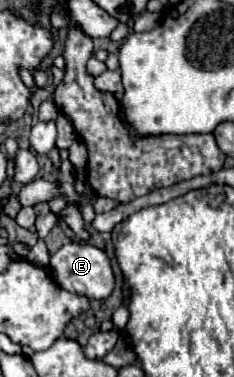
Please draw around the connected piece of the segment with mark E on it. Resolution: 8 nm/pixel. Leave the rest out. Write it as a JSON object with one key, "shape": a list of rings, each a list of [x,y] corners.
{"shape":[[[65,243],[57,249],[55,255],[51,255],[51,271],[53,271],[53,279],[57,281],[59,287],[63,287],[65,291],[73,291],[79,295],[85,295],[89,299],[105,299],[111,295],[113,287],[115,287],[115,277],[111,271],[111,263],[109,257],[89,245],[89,243]]]}

